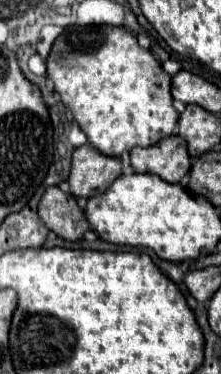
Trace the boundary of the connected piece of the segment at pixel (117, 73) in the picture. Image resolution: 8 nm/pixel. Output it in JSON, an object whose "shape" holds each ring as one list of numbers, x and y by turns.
{"shape":[[95,25,95,27,69,27,53,43,47,59,47,77,53,81,61,101,73,113,73,119,85,131,89,143,109,157,119,157,133,147,149,147,157,141,171,137,177,125,179,113,173,107,171,75,167,75,161,63,149,49,139,47,137,37,125,27]]}

